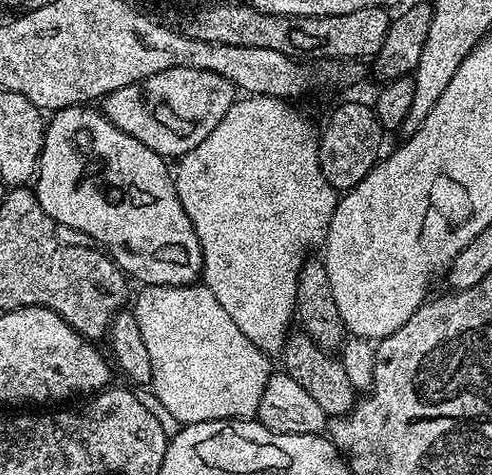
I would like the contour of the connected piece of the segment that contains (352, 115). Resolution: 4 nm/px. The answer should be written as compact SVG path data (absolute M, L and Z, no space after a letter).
M346 101L338 105L330 113L326 126L321 126L318 137L318 158L320 171L324 171L324 179L334 189L349 191L368 175L368 171L379 160L378 148L382 145L384 130L378 116L369 104L361 105L358 101Z

